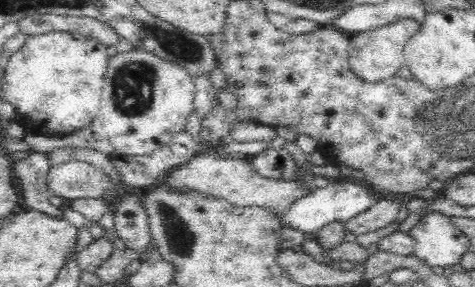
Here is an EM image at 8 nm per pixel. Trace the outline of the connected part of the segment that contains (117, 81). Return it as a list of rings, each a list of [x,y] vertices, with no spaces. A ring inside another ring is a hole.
[[[134,48],[134,50],[128,52],[118,52],[115,56],[110,57],[102,86],[101,106],[98,115],[89,126],[70,135],[59,137],[48,137],[47,135],[26,131],[23,139],[31,150],[43,153],[51,152],[56,148],[88,147],[111,156],[113,159],[124,157],[124,155],[150,155],[156,149],[168,145],[172,141],[174,133],[186,129],[188,117],[190,117],[190,113],[195,111],[193,106],[195,91],[196,86],[193,76],[183,67],[171,61],[166,61],[151,51]]]

